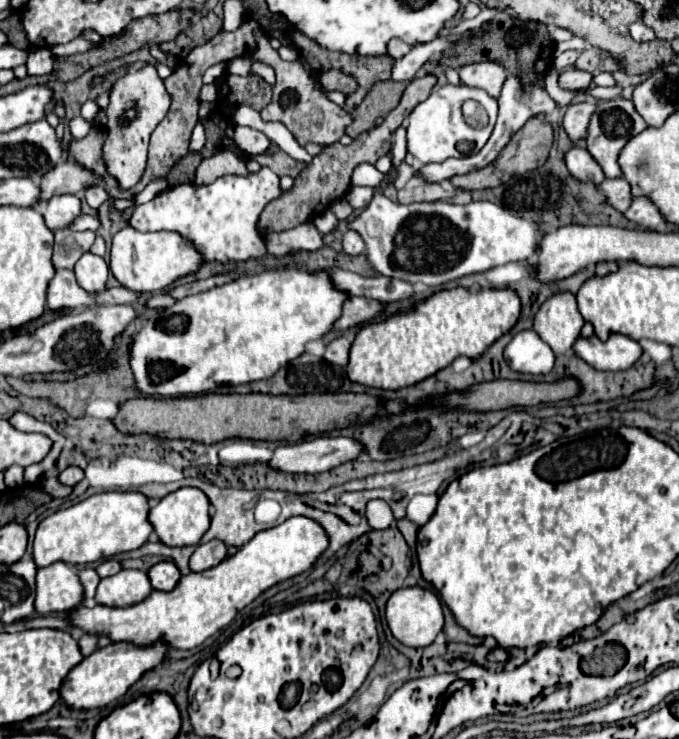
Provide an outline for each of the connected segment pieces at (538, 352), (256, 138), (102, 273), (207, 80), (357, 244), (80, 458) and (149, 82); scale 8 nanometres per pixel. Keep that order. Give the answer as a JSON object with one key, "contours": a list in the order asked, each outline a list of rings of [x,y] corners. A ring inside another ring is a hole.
{"contours":[[[[534,330],[518,332],[506,346],[504,356],[512,370],[534,376],[550,374],[556,360],[552,348],[548,348],[548,344]]],[[[236,126],[234,128],[234,134],[232,134],[236,146],[246,154],[246,156],[258,156],[258,154],[264,154],[270,146],[270,140],[254,130],[254,128],[248,128],[248,126]]],[[[86,252],[76,262],[74,272],[76,272],[78,284],[88,294],[96,294],[96,292],[104,292],[106,290],[106,280],[108,280],[110,268],[108,268],[108,264],[106,264],[106,260],[102,256],[96,256],[92,252]]],[[[220,62],[212,65],[203,75],[203,84],[211,84],[217,82],[222,75],[228,70],[228,63]]],[[[348,230],[342,238],[342,248],[344,248],[346,254],[356,256],[356,254],[362,254],[366,250],[366,244],[364,244],[362,236],[356,230]]],[[[64,448],[62,454],[60,454],[60,458],[58,458],[56,468],[58,468],[58,470],[64,470],[64,468],[68,468],[68,466],[80,466],[82,470],[86,470],[88,460],[86,460],[84,452],[78,450],[78,448]]],[[[148,64],[136,72],[128,72],[124,78],[120,78],[114,84],[112,94],[110,94],[110,106],[106,110],[108,138],[104,144],[104,162],[108,166],[108,172],[118,180],[120,188],[128,190],[140,180],[140,176],[146,168],[151,134],[166,116],[168,108],[170,108],[170,96],[162,84],[162,78],[158,76],[158,72],[152,64]],[[130,108],[136,110],[136,118],[129,124],[125,124],[124,114]]]]}

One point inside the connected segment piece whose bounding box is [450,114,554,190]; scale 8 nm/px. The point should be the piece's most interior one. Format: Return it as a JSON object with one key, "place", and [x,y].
{"place":[528,148]}

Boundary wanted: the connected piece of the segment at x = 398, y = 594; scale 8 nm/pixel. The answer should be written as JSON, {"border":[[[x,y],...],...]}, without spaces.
{"border":[[[420,586],[400,588],[400,590],[392,592],[392,596],[388,598],[388,604],[386,604],[386,620],[388,620],[388,626],[394,634],[394,638],[398,642],[402,642],[406,646],[414,646],[414,648],[430,646],[444,626],[442,604],[440,604],[438,596]]]}

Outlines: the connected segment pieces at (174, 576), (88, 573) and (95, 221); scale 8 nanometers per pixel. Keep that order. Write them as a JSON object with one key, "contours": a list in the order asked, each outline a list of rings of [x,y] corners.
{"contours":[[[[158,562],[156,566],[152,566],[148,570],[148,576],[150,576],[154,590],[166,590],[166,592],[174,590],[182,578],[182,574],[174,562]]],[[[84,568],[78,576],[80,576],[80,582],[84,584],[84,596],[86,596],[86,598],[92,598],[94,592],[96,592],[96,586],[98,586],[98,582],[100,582],[98,572],[96,572],[94,568]]],[[[82,214],[76,224],[72,224],[72,230],[98,230],[100,228],[100,218],[98,216],[88,216]]]]}

